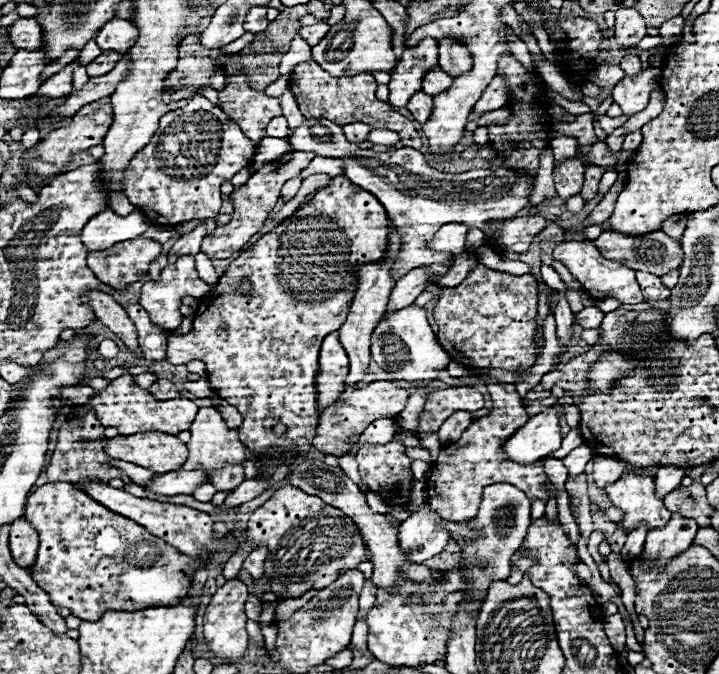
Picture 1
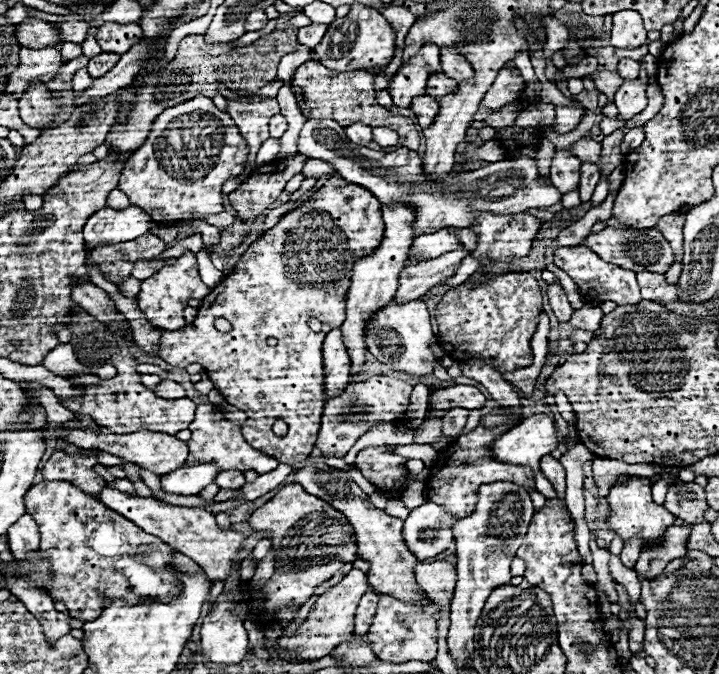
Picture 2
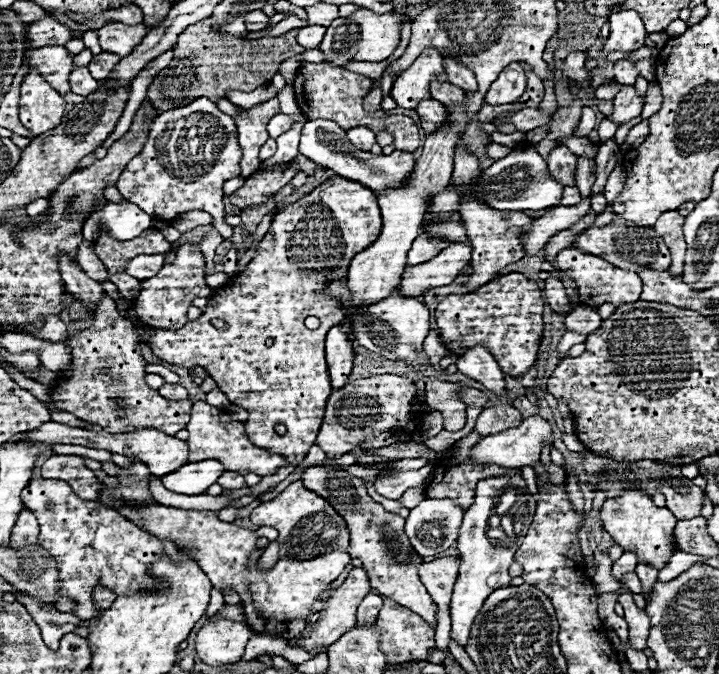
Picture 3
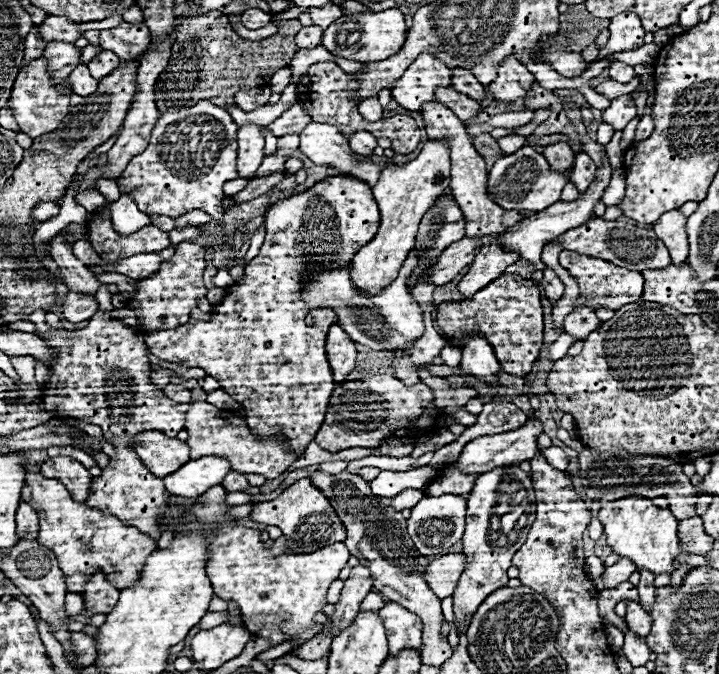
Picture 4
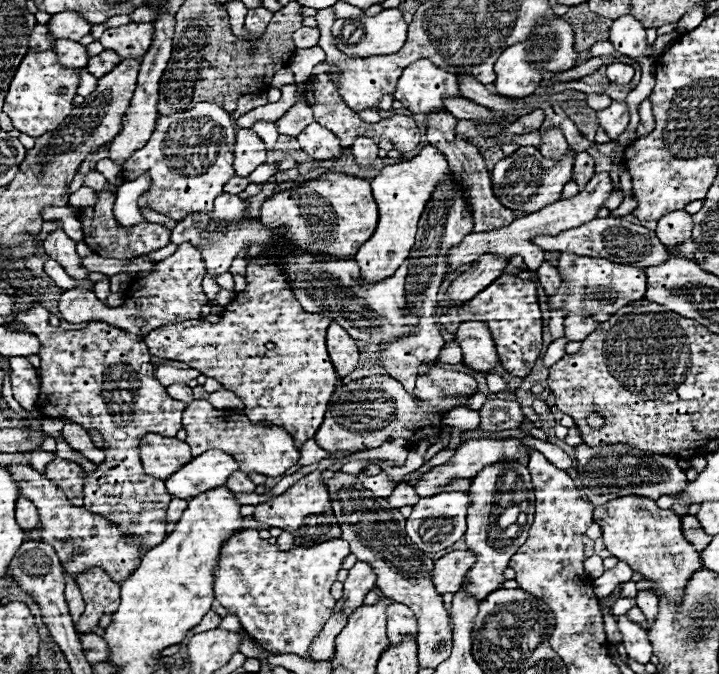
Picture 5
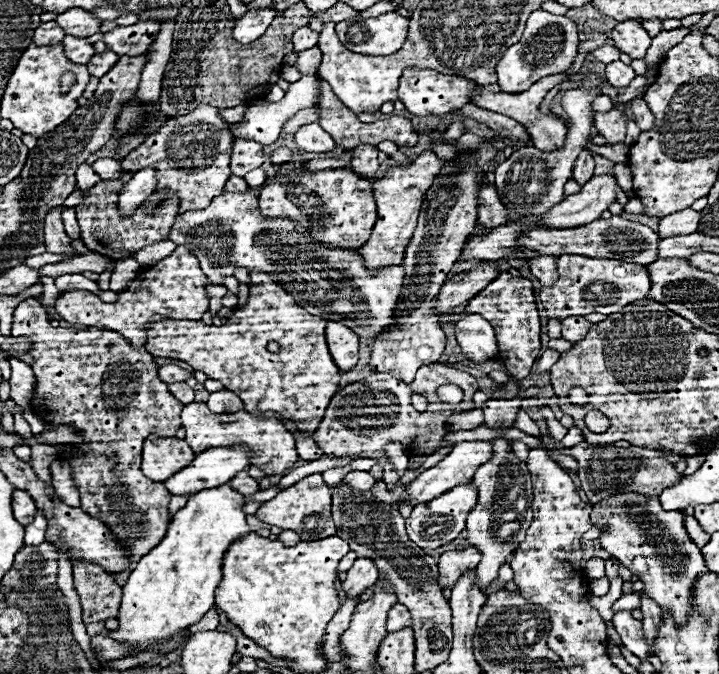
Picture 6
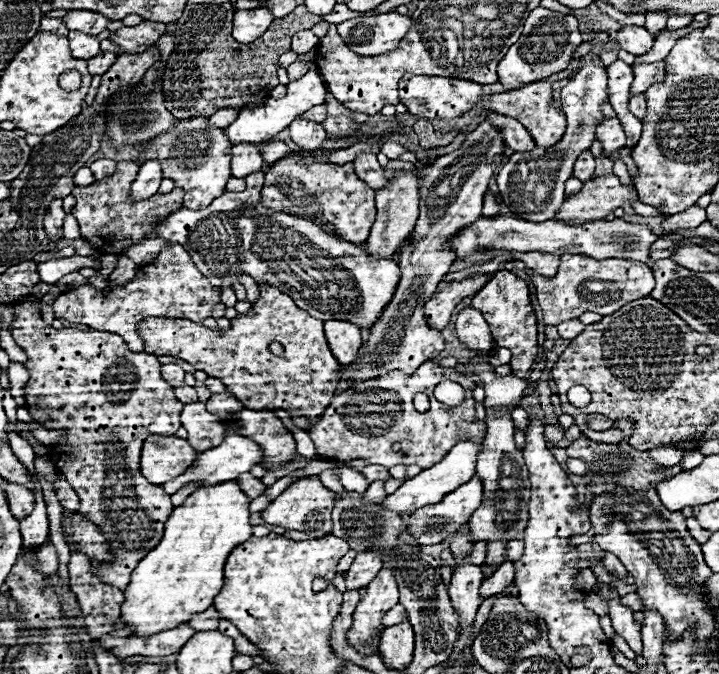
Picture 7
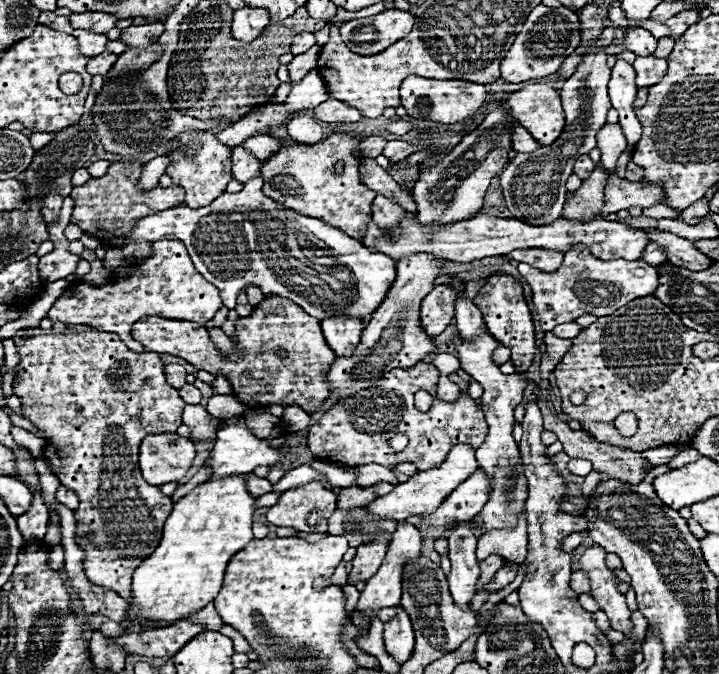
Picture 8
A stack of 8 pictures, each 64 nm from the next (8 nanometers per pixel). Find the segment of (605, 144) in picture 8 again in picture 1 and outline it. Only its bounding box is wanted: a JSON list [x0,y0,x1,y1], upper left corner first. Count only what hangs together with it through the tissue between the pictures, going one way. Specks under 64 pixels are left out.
[612,68,660,114]

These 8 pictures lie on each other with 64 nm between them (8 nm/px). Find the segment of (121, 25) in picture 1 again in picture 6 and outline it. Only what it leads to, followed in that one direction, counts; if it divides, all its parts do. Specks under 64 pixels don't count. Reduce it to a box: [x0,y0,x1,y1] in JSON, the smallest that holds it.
[104,22,160,56]

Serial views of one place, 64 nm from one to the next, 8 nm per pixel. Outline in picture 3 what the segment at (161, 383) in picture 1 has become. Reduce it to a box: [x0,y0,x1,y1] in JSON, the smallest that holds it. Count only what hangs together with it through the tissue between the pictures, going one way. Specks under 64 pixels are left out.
[158,382,188,400]

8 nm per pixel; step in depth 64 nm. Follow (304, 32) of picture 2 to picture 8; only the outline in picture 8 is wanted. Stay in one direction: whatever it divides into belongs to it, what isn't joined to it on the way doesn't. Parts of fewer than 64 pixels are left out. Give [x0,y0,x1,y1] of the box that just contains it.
[290,32,316,54]

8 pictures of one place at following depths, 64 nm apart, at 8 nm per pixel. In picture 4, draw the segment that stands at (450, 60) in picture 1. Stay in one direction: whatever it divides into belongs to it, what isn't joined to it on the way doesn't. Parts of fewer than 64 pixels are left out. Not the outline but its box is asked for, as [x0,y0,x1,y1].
[452,68,486,100]

